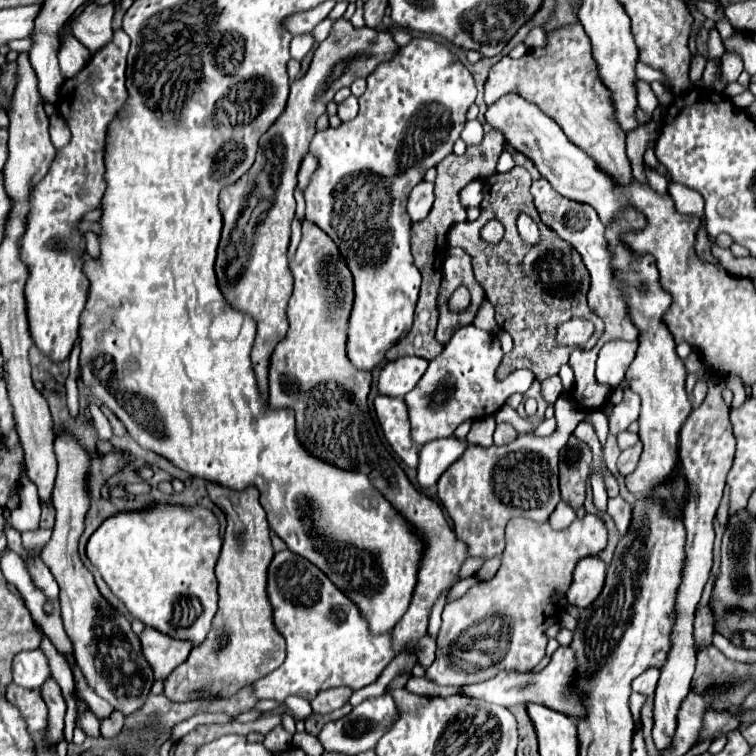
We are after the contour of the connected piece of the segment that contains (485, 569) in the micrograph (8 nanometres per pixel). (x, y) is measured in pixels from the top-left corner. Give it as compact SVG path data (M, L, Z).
M502 554L486 561L483 567L477 572L476 575L481 579L481 581L490 580L498 571L501 565L501 561Z

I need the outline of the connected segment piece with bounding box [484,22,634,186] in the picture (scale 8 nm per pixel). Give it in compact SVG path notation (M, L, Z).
M580 22L548 32L546 46L528 50L520 60L504 56L496 62L486 80L484 100L490 106L508 92L516 92L528 102L534 102L564 130L568 140L582 148L618 186L634 182L630 160L626 156L626 134L618 128L610 92L598 78L590 38Z

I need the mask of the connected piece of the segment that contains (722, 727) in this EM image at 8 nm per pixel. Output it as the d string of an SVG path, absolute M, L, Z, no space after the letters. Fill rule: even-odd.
M706 708L704 718L702 718L702 732L698 734L698 740L706 738L720 738L732 730L738 728L738 720L730 710L716 710L716 708Z

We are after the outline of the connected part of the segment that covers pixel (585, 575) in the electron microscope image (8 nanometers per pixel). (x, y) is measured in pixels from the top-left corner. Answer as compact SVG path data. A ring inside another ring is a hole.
M586 556L578 560L572 584L566 592L568 604L578 608L586 608L588 604L592 604L604 586L604 576L606 576L606 564L600 558Z

